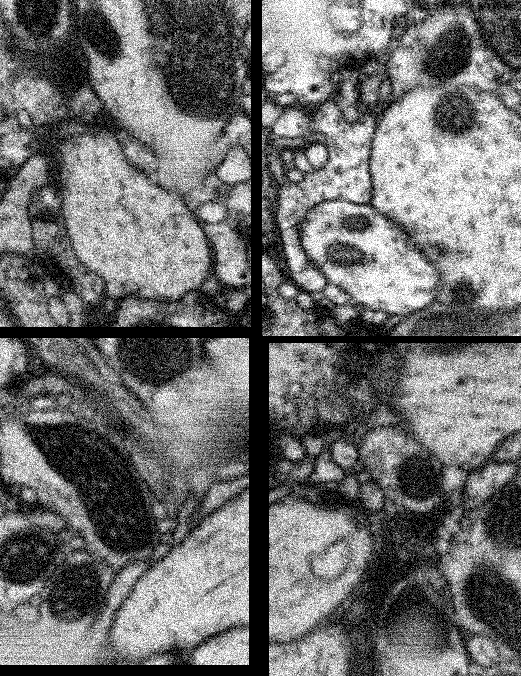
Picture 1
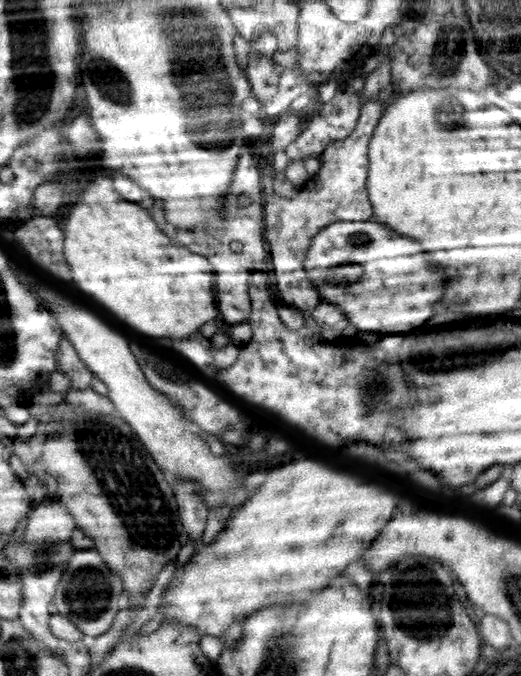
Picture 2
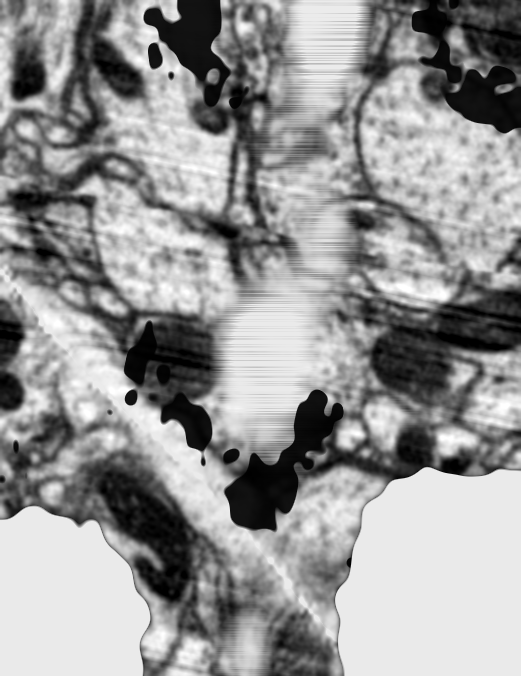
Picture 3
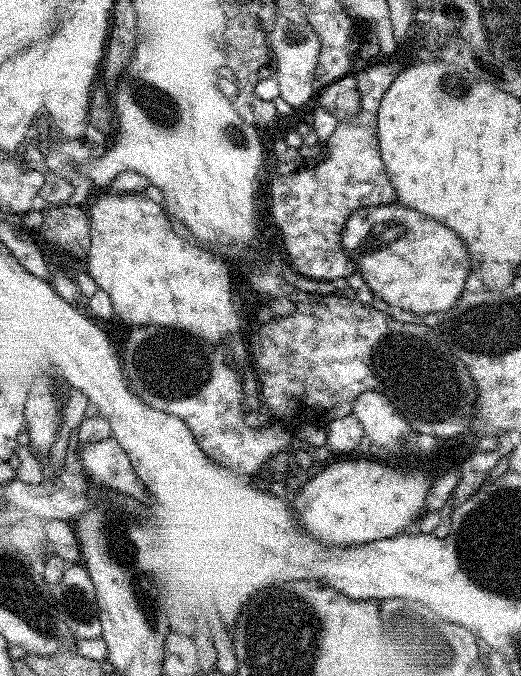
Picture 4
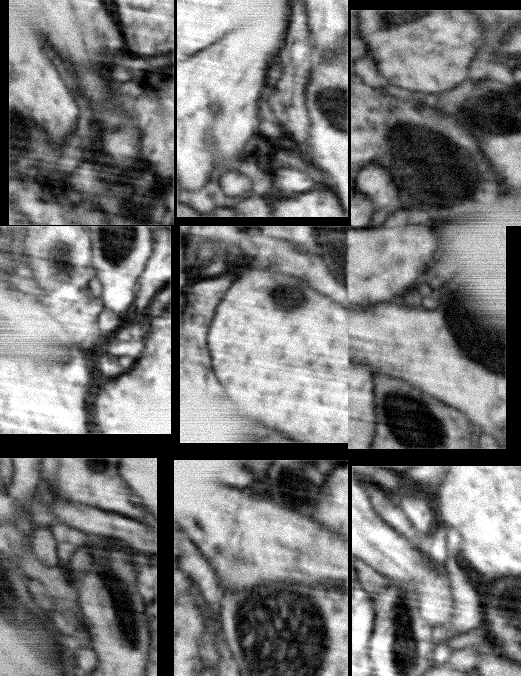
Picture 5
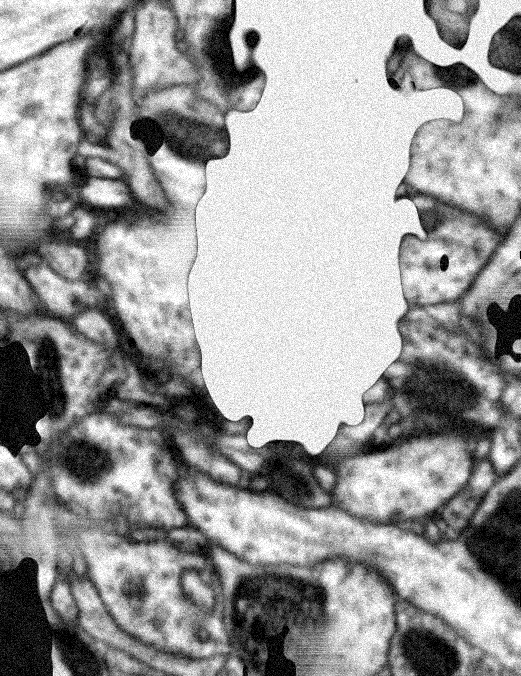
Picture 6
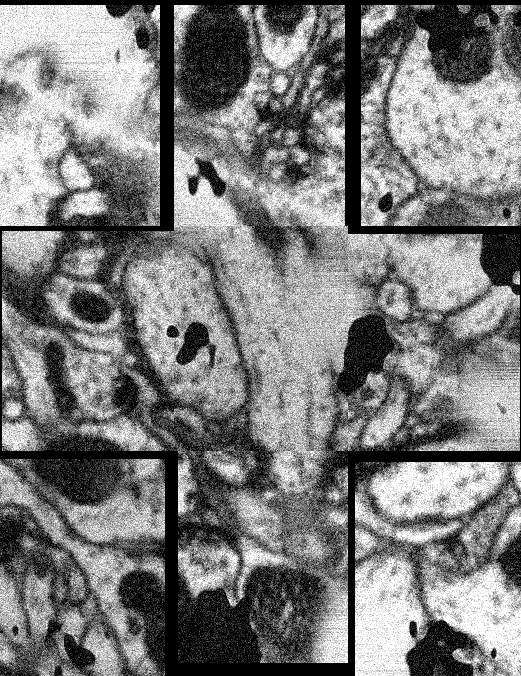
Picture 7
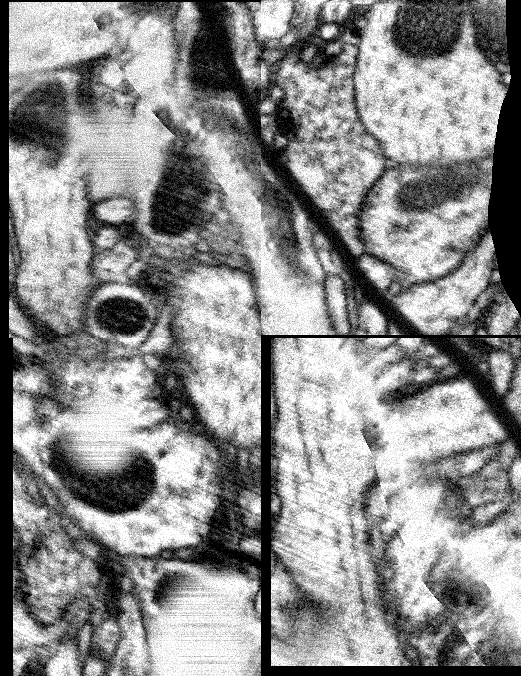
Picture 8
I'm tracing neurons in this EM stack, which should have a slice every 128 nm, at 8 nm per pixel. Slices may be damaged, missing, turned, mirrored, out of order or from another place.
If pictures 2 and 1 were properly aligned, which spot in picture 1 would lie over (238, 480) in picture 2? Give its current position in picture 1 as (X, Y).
(215, 487)

